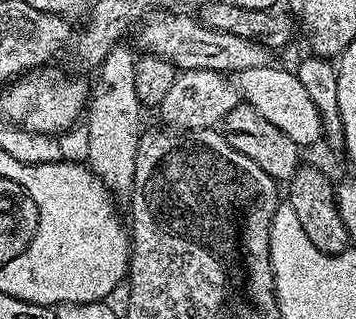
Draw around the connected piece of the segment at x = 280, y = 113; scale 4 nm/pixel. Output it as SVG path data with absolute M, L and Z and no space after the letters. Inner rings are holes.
M268 63L258 68L243 69L236 73L235 87L243 97L244 103L259 110L259 114L263 114L267 122L279 126L279 130L283 130L283 134L287 134L287 138L291 138L297 145L306 146L305 144L313 144L317 139L322 139L319 110L315 102L311 102L306 87L299 82L296 71L272 68Z

